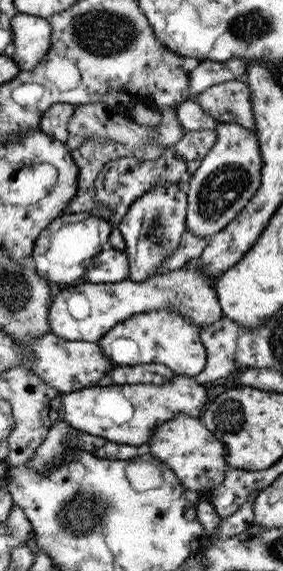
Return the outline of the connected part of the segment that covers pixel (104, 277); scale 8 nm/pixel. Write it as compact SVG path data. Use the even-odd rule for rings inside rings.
M111 247L97 253L85 269L86 283L116 283L129 274L127 257Z

